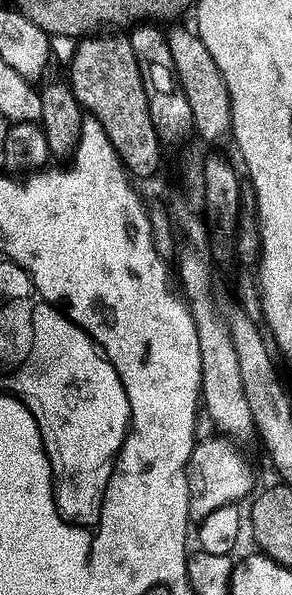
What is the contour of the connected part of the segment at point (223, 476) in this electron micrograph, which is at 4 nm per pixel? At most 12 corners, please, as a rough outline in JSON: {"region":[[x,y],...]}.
{"region":[[201,440],[188,460],[196,523],[247,502],[256,473],[237,442]]}

